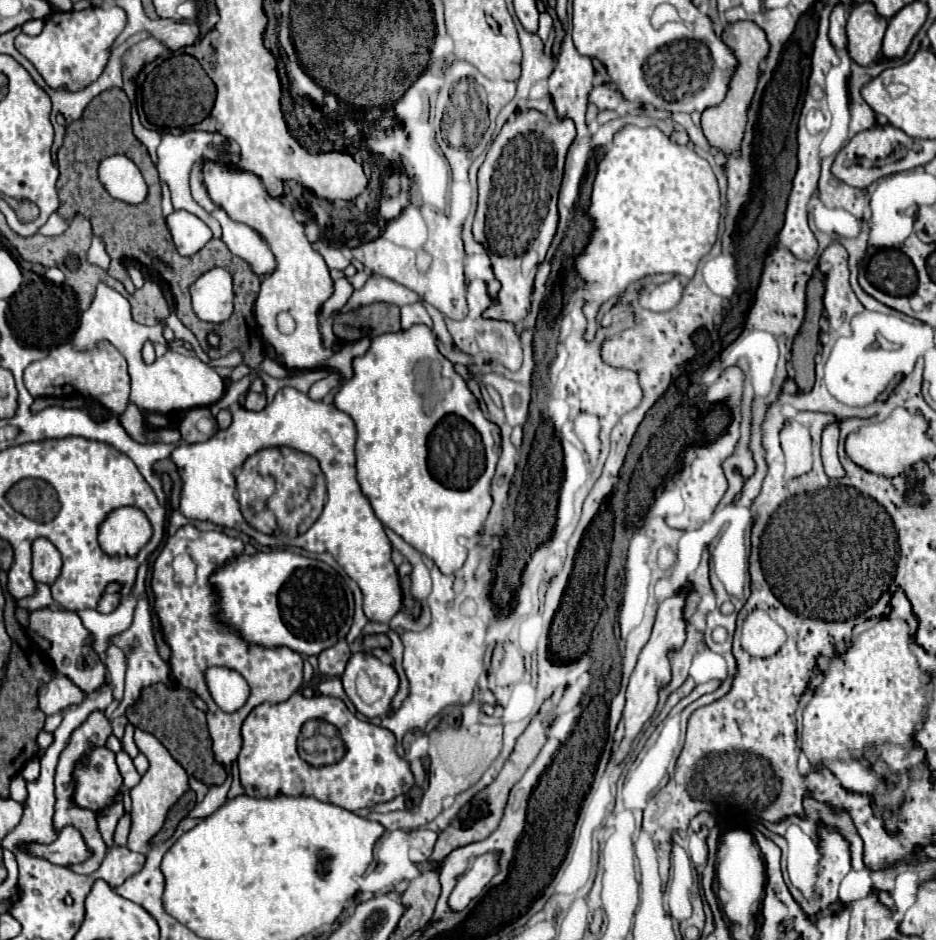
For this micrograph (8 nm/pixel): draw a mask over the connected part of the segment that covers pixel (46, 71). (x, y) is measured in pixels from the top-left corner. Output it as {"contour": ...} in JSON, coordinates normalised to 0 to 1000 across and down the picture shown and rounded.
{"contour":[[[97,6],[84,13],[54,13],[48,19],[48,28],[42,38],[29,38],[22,34],[16,40],[16,49],[54,94],[84,98],[106,83],[116,66],[119,49],[131,34],[134,26],[136,15],[131,15],[131,9],[127,6]]]}

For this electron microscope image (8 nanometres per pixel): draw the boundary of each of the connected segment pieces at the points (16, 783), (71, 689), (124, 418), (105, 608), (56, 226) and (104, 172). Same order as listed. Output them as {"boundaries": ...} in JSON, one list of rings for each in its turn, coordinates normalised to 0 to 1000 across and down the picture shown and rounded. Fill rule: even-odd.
{"boundaries":[[[[18,823],[18,826],[14,826],[14,828],[12,828],[10,845],[12,845],[12,849],[14,849],[14,851],[18,851],[18,853],[25,853],[25,851],[29,849],[27,830],[25,830],[25,826],[22,826],[22,823]]],[[[57,719],[54,726],[42,732],[42,755],[46,755],[50,762],[84,749],[87,745],[89,736],[72,719]]],[[[138,430],[136,436],[129,440],[129,449],[136,457],[136,462],[140,462],[140,466],[144,466],[146,470],[191,470],[193,462],[189,457],[183,455],[159,455],[151,436],[144,430]]],[[[119,621],[119,623],[114,626],[114,630],[112,630],[112,634],[108,636],[104,649],[106,649],[106,651],[119,651],[119,649],[127,643],[127,638],[129,638],[127,623],[125,623],[125,621]]],[[[54,228],[52,234],[40,245],[40,249],[44,249],[44,251],[63,251],[63,249],[67,249],[67,245],[72,240],[74,238],[67,232],[63,232],[63,228]]],[[[119,166],[106,174],[106,189],[112,202],[136,217],[151,217],[157,209],[157,196],[149,179],[136,166]]]]}

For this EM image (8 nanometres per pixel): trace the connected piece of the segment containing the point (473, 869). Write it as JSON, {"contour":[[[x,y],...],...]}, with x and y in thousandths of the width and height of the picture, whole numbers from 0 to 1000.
{"contour":[[[520,906],[510,911],[501,926],[490,934],[488,943],[480,951],[480,968],[493,970],[501,964],[501,960],[516,951],[518,943],[527,936],[527,932],[533,928],[533,906]]]}

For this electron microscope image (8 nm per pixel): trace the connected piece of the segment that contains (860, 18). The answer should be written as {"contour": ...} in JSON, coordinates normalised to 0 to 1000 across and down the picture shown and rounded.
{"contour":[[[931,2],[913,4],[905,19],[905,53],[911,66],[928,70],[937,64],[948,21],[941,19]]]}

